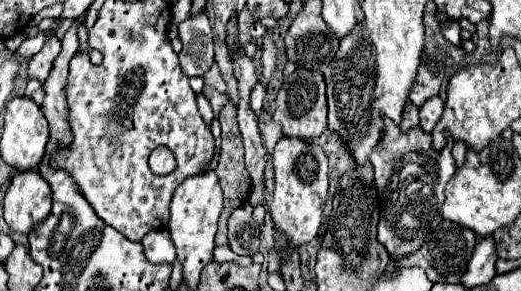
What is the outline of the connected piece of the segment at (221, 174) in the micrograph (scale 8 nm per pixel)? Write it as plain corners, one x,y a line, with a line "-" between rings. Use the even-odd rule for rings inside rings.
229,102
221,110
219,122
221,122
221,128
223,128
221,130
221,140
223,142
221,142
219,164
217,164
215,172
217,172
219,184
223,188
225,206
223,206
223,212
221,212
221,218
219,218
219,230
217,230
217,236
215,236
215,244
217,246
229,246
229,242
227,242
227,220
233,214
233,210
239,208
243,202
247,202
247,198
249,198
249,172
243,164
243,140
241,140
241,132
239,132
239,126
237,126
237,106
233,102

